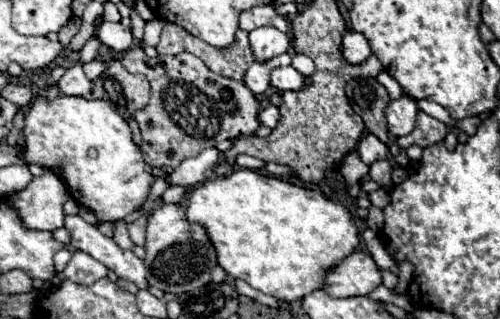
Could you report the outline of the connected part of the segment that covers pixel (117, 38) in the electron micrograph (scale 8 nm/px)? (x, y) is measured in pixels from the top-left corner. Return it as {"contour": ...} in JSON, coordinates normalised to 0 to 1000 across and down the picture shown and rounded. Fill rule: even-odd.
{"contour":[[[204,72],[196,85],[196,122],[200,135],[208,135],[212,147],[248,166],[268,141],[268,116],[264,97],[256,85],[248,85],[244,72]]]}

